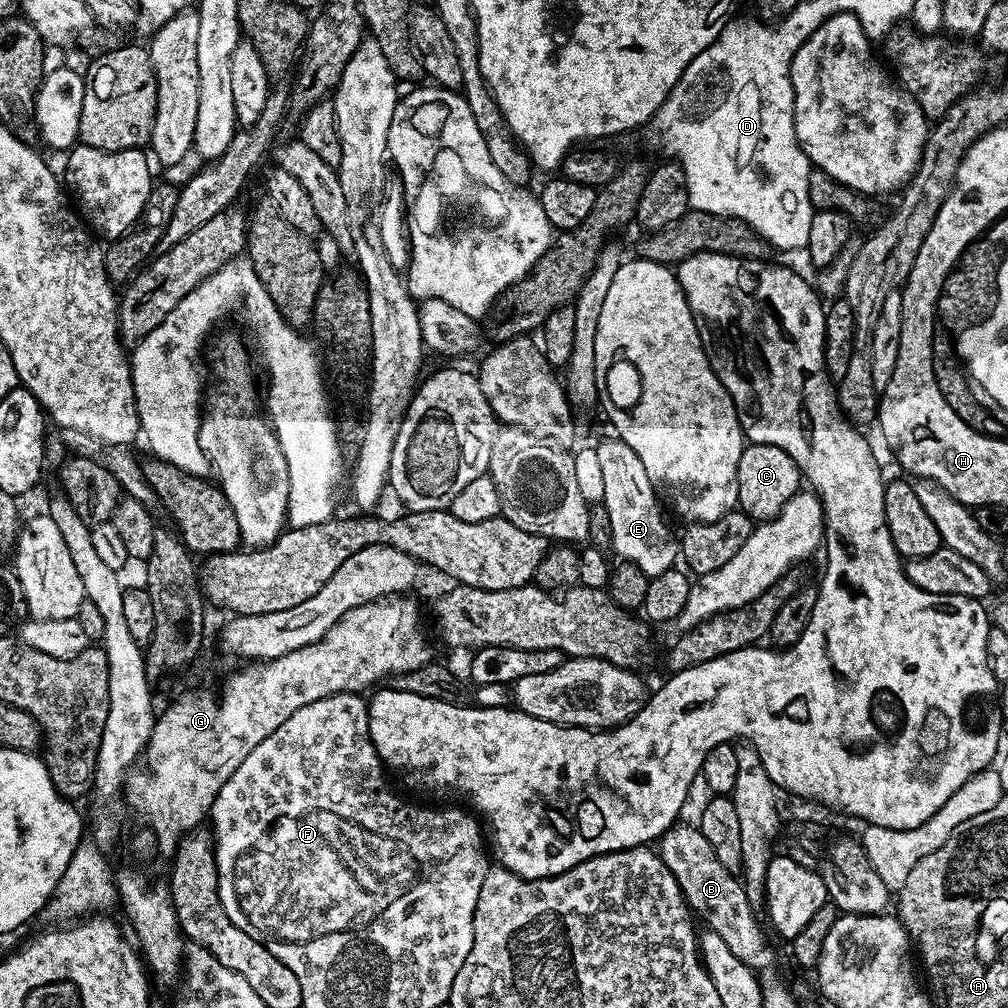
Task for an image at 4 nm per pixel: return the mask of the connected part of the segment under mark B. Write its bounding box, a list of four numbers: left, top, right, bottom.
[658,822,772,970]

